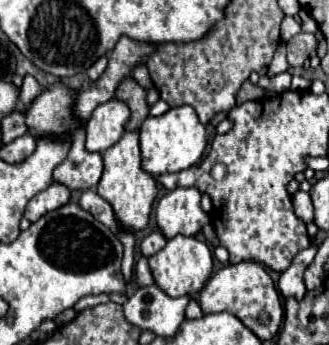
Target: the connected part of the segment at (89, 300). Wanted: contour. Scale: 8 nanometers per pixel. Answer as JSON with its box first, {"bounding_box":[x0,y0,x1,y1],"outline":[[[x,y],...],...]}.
{"bounding_box":[73,294,110,312],"outline":[[[100,294],[97,296],[87,296],[81,298],[73,308],[76,311],[81,312],[81,310],[84,310],[85,308],[93,307],[102,303],[107,303],[109,300],[110,300],[109,295],[107,294]]]}

